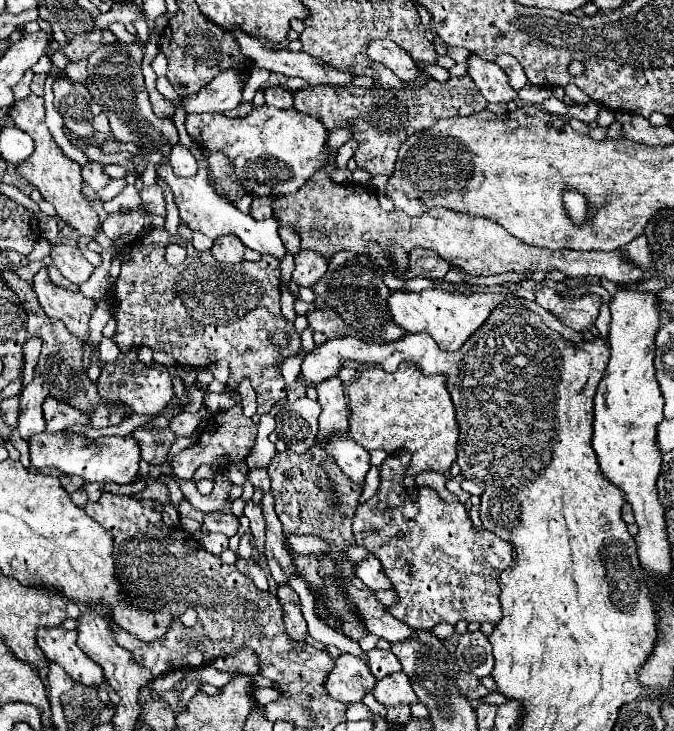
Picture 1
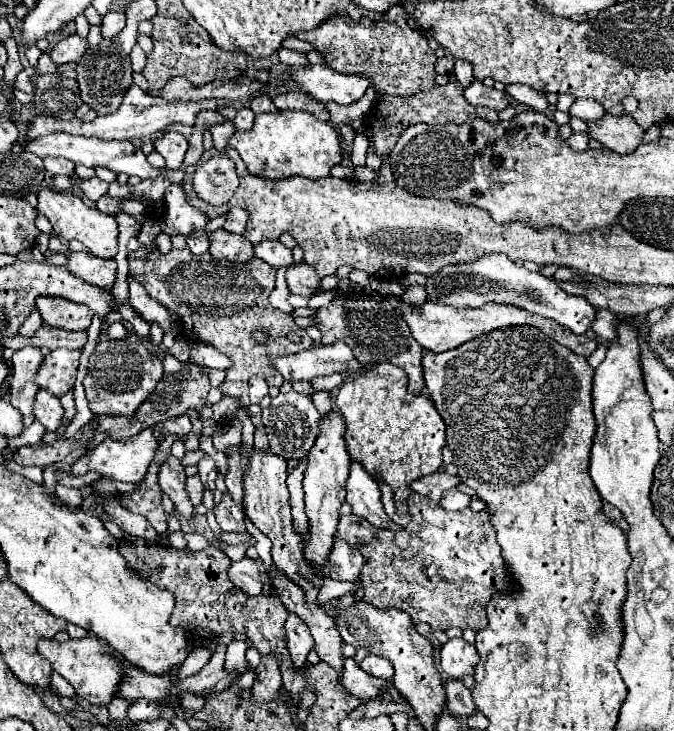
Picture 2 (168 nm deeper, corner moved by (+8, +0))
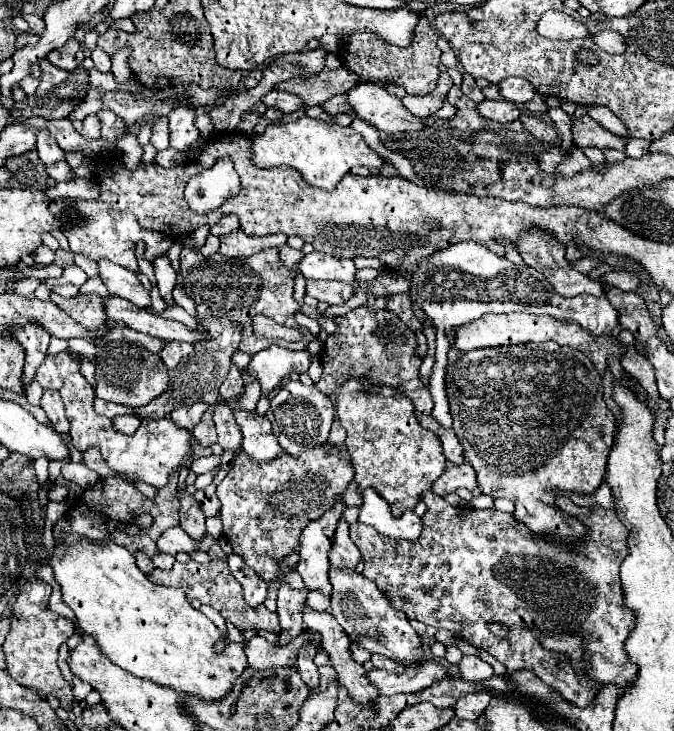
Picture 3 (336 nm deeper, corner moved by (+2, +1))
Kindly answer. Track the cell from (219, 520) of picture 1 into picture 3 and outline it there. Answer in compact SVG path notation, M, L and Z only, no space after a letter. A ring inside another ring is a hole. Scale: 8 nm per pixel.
M330 443L316 445L312 449L302 451L300 455L282 453L280 457L276 457L272 461L262 461L262 463L252 461L240 449L232 469L218 483L218 491L216 491L216 495L218 495L220 503L222 503L220 519L224 523L224 537L232 545L234 553L238 553L266 583L276 581L282 575L278 563L284 561L288 555L298 553L302 529L308 523L320 519L338 501L338 497L342 499L342 495L348 489L352 479L354 479L352 463L344 461L338 455L338 447L330 445Z

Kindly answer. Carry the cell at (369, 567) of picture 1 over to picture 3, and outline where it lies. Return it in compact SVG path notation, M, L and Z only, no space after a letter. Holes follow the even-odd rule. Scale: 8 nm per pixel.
M344 517L338 521L338 527L336 527L336 533L332 539L332 549L328 551L328 557L330 557L332 567L342 567L342 569L354 569L356 563L360 561L360 551L348 535L348 523Z

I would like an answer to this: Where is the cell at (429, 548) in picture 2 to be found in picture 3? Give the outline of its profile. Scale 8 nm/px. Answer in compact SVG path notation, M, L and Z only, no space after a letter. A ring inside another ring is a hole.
M431 490L423 493L421 500L428 505L428 511L421 517L422 535L414 543L384 537L374 531L374 527L366 527L362 523L350 525L350 537L356 547L360 547L364 557L362 575L374 581L398 611L406 613L410 621L416 619L424 625L456 633L460 639L494 655L510 673L520 669L536 673L562 699L576 707L588 707L594 701L598 689L608 683L622 689L622 693L630 689L630 685L636 681L638 665L634 665L624 651L624 641L634 629L636 617L634 611L624 605L624 591L618 575L618 567L628 555L628 529L622 525L612 509L592 507L590 515L576 517L586 525L588 531L578 543L564 543L558 539L542 539L532 535L532 531L526 525L518 523L510 513L502 513L496 509L478 511L472 507L452 507ZM530 561L534 563L534 577L528 577L532 575L528 571ZM490 623L500 623L508 627L512 635L492 635L492 631L488 629ZM538 631L546 635L580 635L586 673L578 675L568 655L544 649L542 643L538 643Z

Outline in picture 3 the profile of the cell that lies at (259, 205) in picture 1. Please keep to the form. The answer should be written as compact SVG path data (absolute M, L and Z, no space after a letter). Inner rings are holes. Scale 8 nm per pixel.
M226 215L226 217L222 217L216 225L210 227L210 233L216 235L216 237L222 237L222 235L228 235L228 233L232 233L232 231L236 231L236 229L238 229L238 219Z

